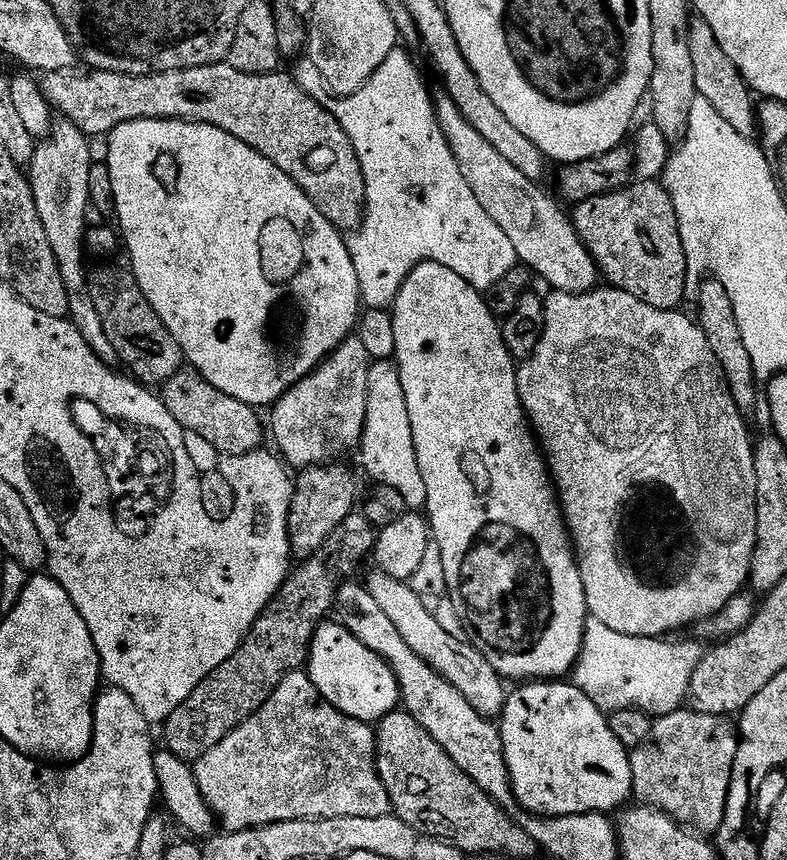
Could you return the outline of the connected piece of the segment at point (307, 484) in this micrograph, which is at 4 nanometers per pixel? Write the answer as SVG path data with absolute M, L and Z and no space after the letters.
M340 462L303 469L294 480L288 515L288 543L293 553L307 558L317 552L328 541L330 534L334 534L337 526L353 515L355 504L356 480Z

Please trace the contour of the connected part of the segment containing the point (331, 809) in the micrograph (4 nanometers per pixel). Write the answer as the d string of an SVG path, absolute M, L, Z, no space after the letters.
M301 670L286 674L282 682L266 698L266 702L250 718L243 720L233 732L226 734L214 750L206 750L200 760L195 761L194 771L198 790L202 792L202 798L206 800L212 815L216 817L219 827L224 832L241 832L247 828L261 828L267 824L278 822L294 822L295 820L329 820L330 818L382 818L392 812L392 803L386 794L386 788L382 786L380 775L376 773L376 733L373 725L363 724L360 720L350 718L342 714L314 686L314 682L308 677L307 671Z

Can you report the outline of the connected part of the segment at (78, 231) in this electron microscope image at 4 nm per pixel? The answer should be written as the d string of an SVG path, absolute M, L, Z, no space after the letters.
M57 119L50 135L37 143L33 160L26 168L26 175L32 186L34 206L38 206L38 218L42 218L42 230L46 230L46 238L50 238L50 250L54 250L62 282L66 282L68 316L82 338L86 338L90 350L94 350L102 363L112 366L117 363L116 351L114 346L110 346L110 338L106 338L98 310L94 310L94 302L88 293L90 272L84 269L86 233L90 227L87 222L91 205L89 177L94 163L92 148L88 144L91 144L89 137L78 130L74 122Z

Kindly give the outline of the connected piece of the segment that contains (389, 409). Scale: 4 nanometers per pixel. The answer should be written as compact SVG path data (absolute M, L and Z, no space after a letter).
M373 361L369 365L366 422L360 439L359 456L372 482L390 486L390 490L398 490L398 494L402 494L409 509L420 510L425 507L426 481L422 479L422 469L418 466L418 454L414 450L414 430L410 430L410 410L406 410L406 390L402 390L400 371L393 361Z

